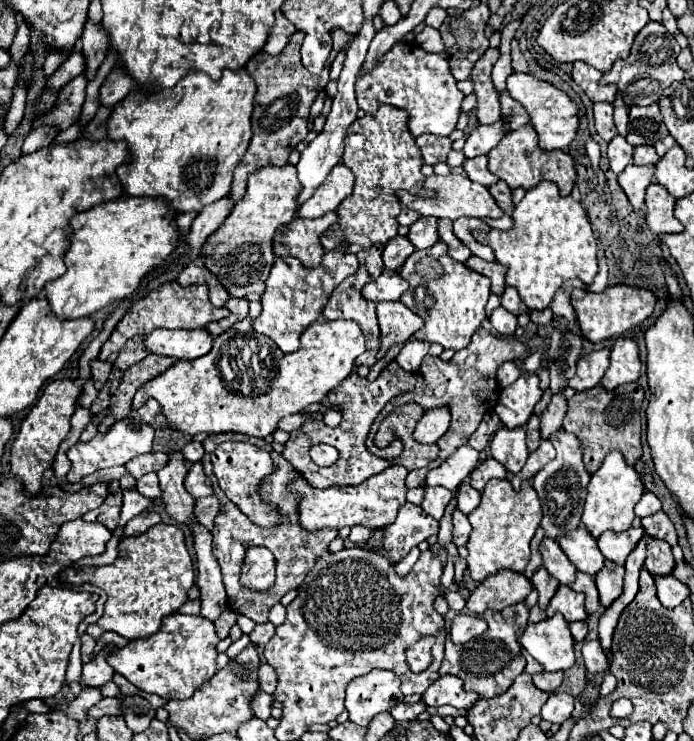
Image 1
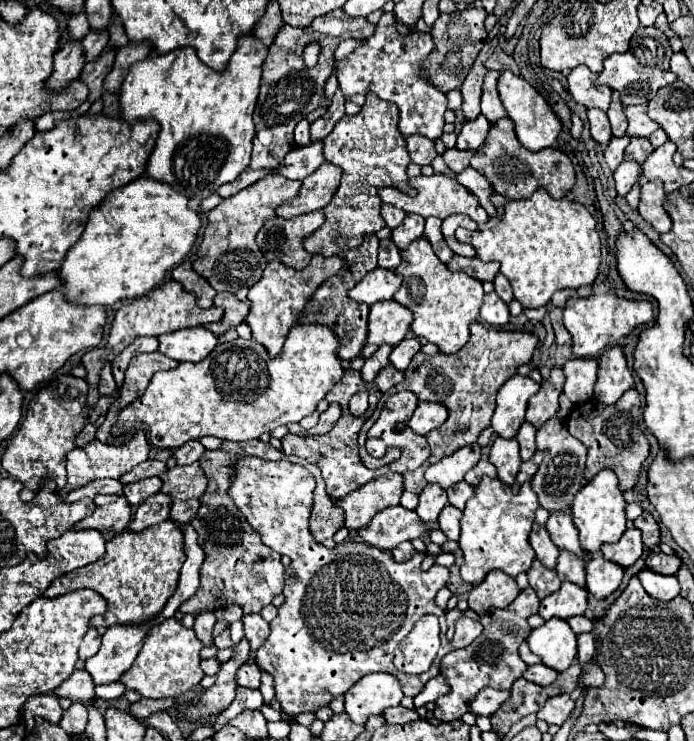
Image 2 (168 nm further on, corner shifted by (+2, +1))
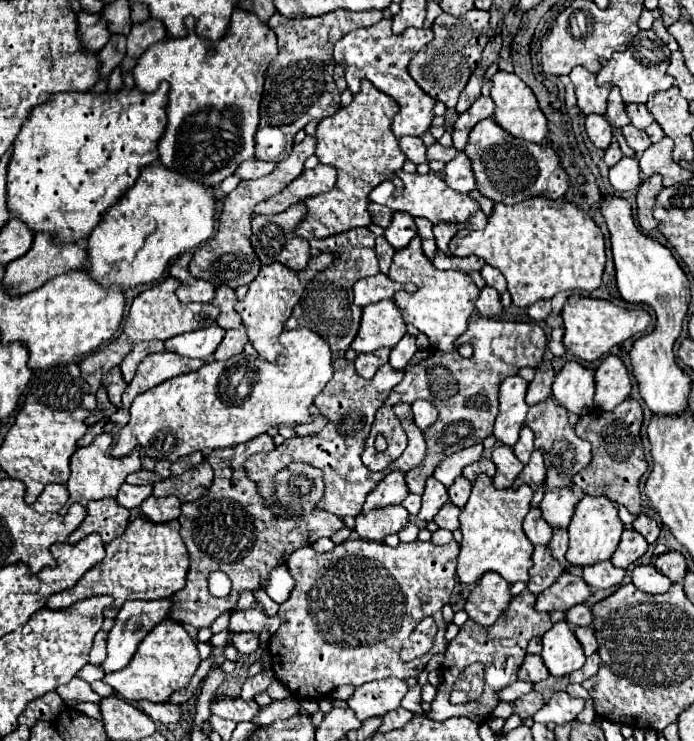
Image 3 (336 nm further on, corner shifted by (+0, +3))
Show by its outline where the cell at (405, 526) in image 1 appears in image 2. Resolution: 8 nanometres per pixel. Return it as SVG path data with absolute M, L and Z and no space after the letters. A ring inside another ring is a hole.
M392 506L384 512L378 512L366 528L358 530L358 534L370 546L392 550L404 540L428 536L428 530L424 522L420 522L420 518L416 516L416 512L402 506Z

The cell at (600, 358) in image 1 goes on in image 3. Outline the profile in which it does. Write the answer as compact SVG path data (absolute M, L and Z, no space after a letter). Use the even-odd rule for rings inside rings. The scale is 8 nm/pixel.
M566 362L556 374L552 394L566 410L582 416L594 408L594 370L578 362Z

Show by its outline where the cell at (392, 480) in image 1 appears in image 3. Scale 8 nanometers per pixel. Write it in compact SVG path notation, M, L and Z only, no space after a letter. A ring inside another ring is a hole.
M390 472L384 480L378 482L378 486L372 490L372 494L368 494L362 514L368 514L376 508L384 508L390 504L402 504L402 500L408 496L408 486L404 482L404 474L402 472Z

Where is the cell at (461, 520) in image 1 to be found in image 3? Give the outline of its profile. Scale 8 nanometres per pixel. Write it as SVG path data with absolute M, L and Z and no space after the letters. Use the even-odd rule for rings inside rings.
M448 502L444 508L440 508L440 512L434 516L434 522L444 528L454 532L458 528L458 516L460 516L460 508L454 506L452 502Z

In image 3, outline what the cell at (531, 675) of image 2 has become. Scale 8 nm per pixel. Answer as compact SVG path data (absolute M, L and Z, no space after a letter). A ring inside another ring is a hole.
M526 656L524 664L522 664L520 670L518 670L518 680L532 682L532 684L542 682L542 680L546 680L548 676L550 676L550 672L548 672L548 668L544 666L544 662L542 662L540 656Z

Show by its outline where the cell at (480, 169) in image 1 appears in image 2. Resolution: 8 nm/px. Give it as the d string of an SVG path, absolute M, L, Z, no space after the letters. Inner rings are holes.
M450 148L450 150L446 150L446 152L442 154L446 166L448 166L452 172L456 172L456 174L468 166L468 162L470 162L472 156L474 156L472 150L466 150L466 152L464 152L464 150L458 150L458 148Z

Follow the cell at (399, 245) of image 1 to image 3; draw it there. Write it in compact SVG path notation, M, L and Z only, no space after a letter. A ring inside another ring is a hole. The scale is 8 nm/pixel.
M384 236L376 238L376 254L378 254L378 262L380 262L380 272L382 274L388 274L392 258L394 258L394 252L396 250L392 246L388 246L388 240Z

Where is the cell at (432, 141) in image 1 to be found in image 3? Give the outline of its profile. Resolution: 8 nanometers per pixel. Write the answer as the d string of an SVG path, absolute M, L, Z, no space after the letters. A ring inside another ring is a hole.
M404 136L404 138L400 138L400 148L406 154L406 158L412 160L414 164L428 162L426 146L424 146L424 142L418 136Z

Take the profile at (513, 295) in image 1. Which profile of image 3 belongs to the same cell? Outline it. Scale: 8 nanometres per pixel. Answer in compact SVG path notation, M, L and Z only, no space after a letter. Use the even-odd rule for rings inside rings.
M486 264L486 266L480 270L480 274L484 276L484 280L486 280L488 286L496 288L500 294L506 292L506 278L504 278L504 274L502 274L500 270L496 270L496 268L492 268L490 264Z

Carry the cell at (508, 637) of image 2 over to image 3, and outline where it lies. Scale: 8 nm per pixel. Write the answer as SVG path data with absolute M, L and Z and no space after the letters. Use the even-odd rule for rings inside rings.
M524 590L522 594L512 598L510 606L504 610L504 614L492 626L480 626L472 620L466 620L466 624L460 628L458 636L448 644L448 650L444 654L442 684L438 688L434 702L432 702L432 710L428 712L428 718L436 720L436 722L444 722L452 716L466 716L466 718L472 718L478 724L488 720L490 710L494 710L496 704L498 704L496 692L510 686L512 682L516 682L516 674L518 674L518 668L524 662L526 646L528 646L530 638L544 636L544 632L548 632L550 626L552 626L548 614L534 610L534 602L536 602L536 596L530 590ZM474 662L482 662L484 668L486 668L486 672L484 672L484 684L486 684L484 694L476 702L470 702L470 704L456 704L456 706L450 704L448 696L452 692L452 686L454 686L458 674L468 664L474 664Z

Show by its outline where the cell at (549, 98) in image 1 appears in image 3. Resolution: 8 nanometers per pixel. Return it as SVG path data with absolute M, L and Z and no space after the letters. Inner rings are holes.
M502 70L496 72L492 76L492 92L490 92L490 96L492 96L494 104L496 104L494 118L506 132L510 132L512 136L516 136L520 140L528 140L528 142L534 142L534 144L540 144L546 138L548 120L542 114L542 110L538 108L538 100L534 96L534 92L514 72L502 72Z

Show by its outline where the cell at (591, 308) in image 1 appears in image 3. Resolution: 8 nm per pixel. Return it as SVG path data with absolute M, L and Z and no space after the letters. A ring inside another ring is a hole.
M570 296L562 308L562 320L564 320L564 346L570 354L574 354L578 360L594 362L602 358L612 346L624 342L626 338L632 338L640 332L644 332L652 318L644 308L620 308L610 300L598 300L588 296Z

